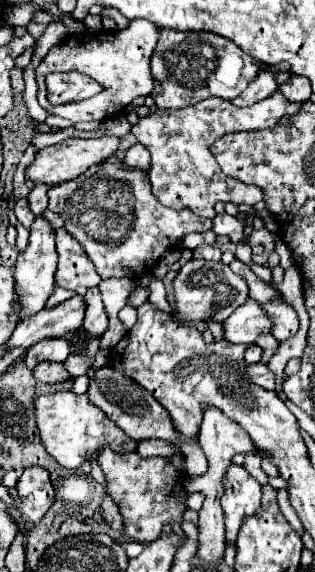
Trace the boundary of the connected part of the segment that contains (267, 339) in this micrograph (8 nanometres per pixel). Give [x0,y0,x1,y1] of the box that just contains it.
[256,332,278,364]

